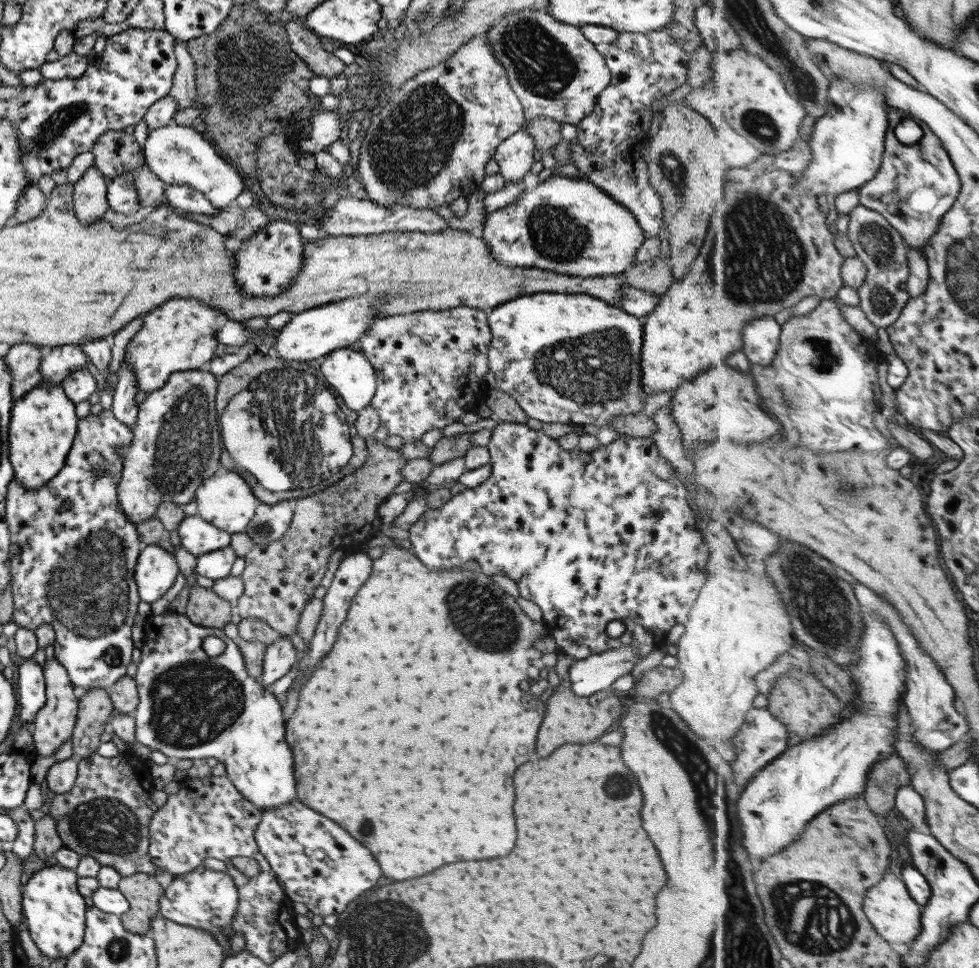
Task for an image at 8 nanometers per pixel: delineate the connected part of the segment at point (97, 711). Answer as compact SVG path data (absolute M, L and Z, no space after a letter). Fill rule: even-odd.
M100 688L79 694L76 728L71 737L73 758L90 758L100 747L100 737L106 731L113 708L109 693Z

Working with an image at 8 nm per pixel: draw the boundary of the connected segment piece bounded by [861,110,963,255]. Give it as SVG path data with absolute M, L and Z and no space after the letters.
M905 110L892 112L892 123L887 136L887 154L883 160L883 167L879 175L871 183L861 188L861 202L863 206L886 216L890 223L903 234L908 245L914 247L914 249L924 250L924 255L926 255L926 248L940 233L940 226L942 226L944 216L953 210L959 200L959 196L963 191L963 179L942 139L922 119L917 119L917 121L924 126L926 131L924 140L920 140L918 144L910 145L904 144L898 138L896 134L898 126L909 118L913 118L913 115L910 115Z

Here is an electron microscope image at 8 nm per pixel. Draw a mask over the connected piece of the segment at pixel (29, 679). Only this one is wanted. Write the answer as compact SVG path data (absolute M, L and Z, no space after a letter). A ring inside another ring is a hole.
M33 658L22 659L18 670L18 683L20 700L20 722L22 728L31 729L36 720L36 714L47 702L46 686L43 675L43 667L38 665Z

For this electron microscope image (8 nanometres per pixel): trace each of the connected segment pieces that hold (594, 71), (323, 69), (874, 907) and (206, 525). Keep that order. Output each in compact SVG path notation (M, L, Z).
M520 10L513 12L512 14L506 14L496 24L492 25L492 28L486 32L486 36L489 38L489 43L492 45L493 53L501 65L504 65L507 77L509 78L510 86L513 91L517 94L520 102L523 106L525 114L524 128L527 126L529 120L535 119L536 117L550 117L557 120L560 124L571 124L577 125L583 118L586 118L594 109L600 96L600 93L610 84L612 80L610 69L605 63L602 55L602 49L595 44L592 44L589 40L584 38L583 32L580 32L578 27L561 23L559 20L552 18L552 15L544 10Z
M289 17L284 25L290 48L305 61L315 76L331 78L342 74L346 63L322 47L324 39L314 34L304 20Z
M892 873L888 874L880 884L872 887L865 900L865 911L869 919L890 943L910 944L923 934L923 909L912 896L907 881Z
M186 515L177 528L181 545L194 556L223 549L231 544L231 534L220 530L198 515Z

